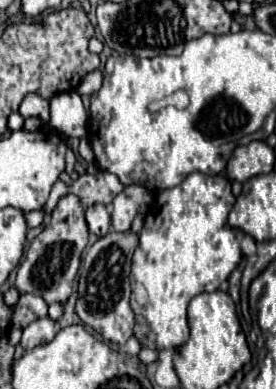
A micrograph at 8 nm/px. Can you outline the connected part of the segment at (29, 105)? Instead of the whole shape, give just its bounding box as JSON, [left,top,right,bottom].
[19,93,49,121]

